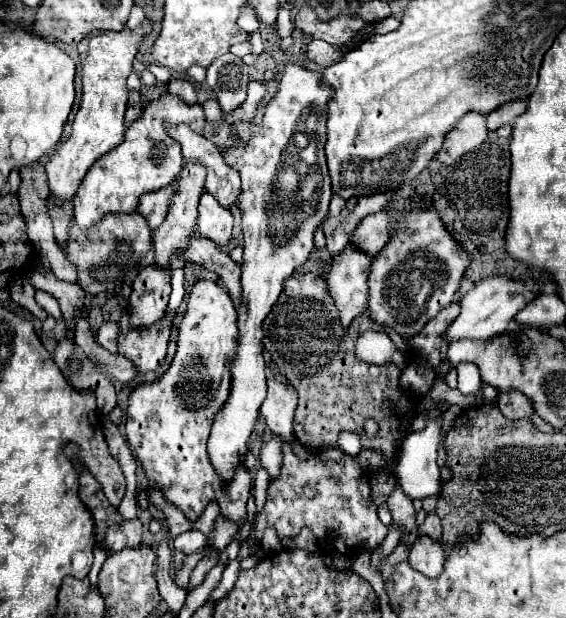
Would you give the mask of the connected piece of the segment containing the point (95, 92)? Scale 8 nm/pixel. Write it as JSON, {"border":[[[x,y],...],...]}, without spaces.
{"border":[[[145,18],[143,24],[135,30],[121,30],[121,32],[91,32],[85,36],[77,50],[83,66],[83,98],[79,104],[79,110],[75,114],[71,136],[67,142],[59,146],[59,150],[51,156],[51,160],[45,164],[47,182],[49,182],[49,200],[53,200],[55,206],[63,206],[67,200],[73,200],[79,184],[83,182],[87,170],[101,158],[101,154],[111,152],[123,142],[125,126],[125,106],[127,106],[127,86],[125,80],[131,74],[131,62],[141,46],[143,36],[151,32],[151,24]]]}

